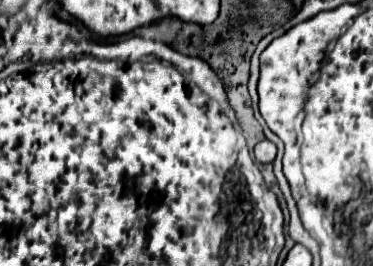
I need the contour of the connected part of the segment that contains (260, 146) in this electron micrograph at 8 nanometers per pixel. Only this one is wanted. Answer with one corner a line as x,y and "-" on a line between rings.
262,140
254,146
254,156
258,162
272,162
276,156
276,146
270,140

